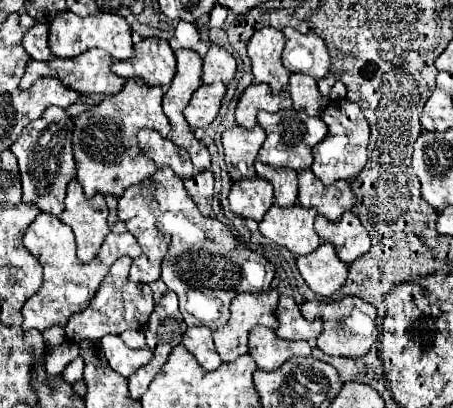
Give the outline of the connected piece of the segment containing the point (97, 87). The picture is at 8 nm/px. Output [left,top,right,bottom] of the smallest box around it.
[19,49,125,95]

